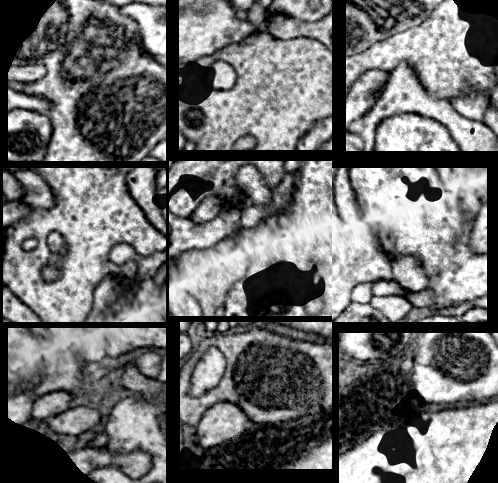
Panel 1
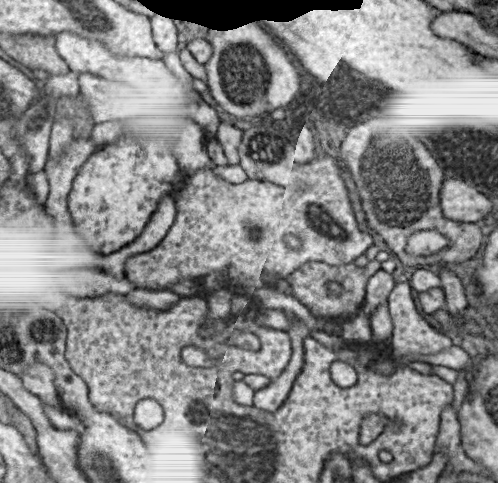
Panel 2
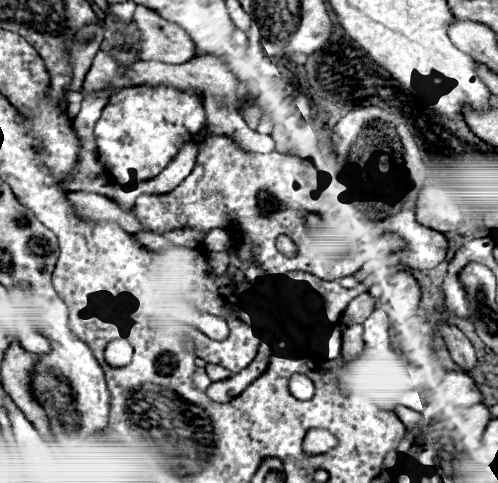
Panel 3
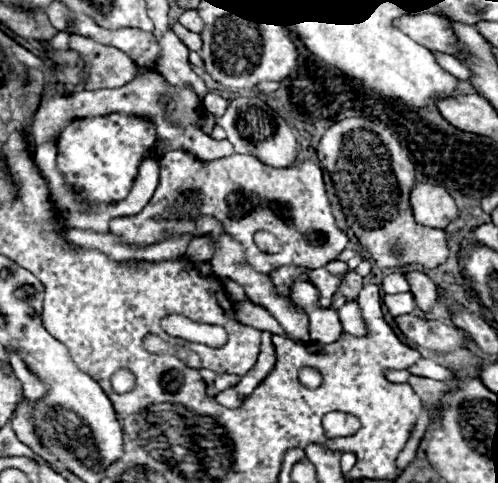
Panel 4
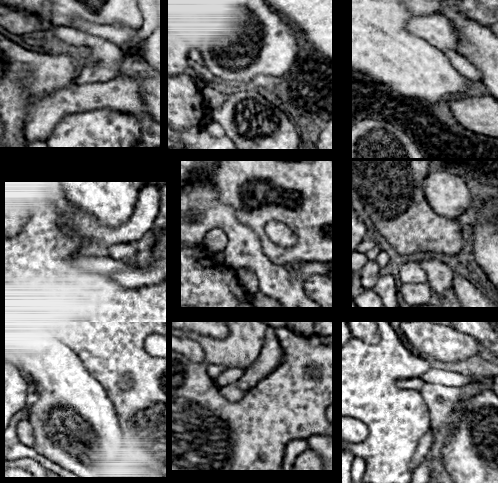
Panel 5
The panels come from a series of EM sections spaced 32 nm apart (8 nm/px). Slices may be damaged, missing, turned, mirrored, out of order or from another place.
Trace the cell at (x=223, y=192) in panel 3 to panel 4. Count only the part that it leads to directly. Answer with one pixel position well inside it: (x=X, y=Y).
(x=291, y=203)

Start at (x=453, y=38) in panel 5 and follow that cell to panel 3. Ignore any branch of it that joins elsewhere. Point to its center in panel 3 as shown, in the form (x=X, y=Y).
(x=476, y=39)

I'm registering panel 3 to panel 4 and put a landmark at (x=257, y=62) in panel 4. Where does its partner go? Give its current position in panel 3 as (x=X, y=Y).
(x=294, y=31)

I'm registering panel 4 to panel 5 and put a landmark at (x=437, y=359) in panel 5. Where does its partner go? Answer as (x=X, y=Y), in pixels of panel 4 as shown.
(x=429, y=353)

